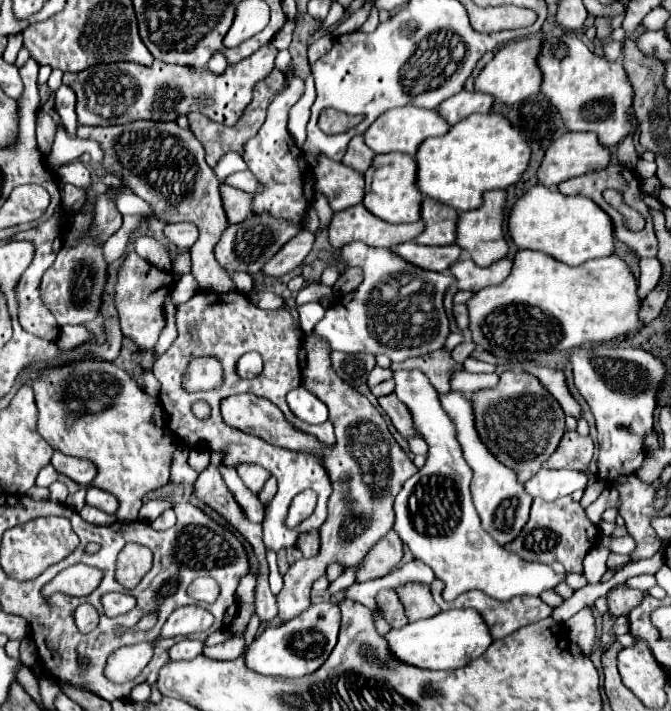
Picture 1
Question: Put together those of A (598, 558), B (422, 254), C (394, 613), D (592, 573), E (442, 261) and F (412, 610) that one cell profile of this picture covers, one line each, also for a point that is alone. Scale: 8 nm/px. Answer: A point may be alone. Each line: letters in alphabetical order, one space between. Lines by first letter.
A D
B E
C
F

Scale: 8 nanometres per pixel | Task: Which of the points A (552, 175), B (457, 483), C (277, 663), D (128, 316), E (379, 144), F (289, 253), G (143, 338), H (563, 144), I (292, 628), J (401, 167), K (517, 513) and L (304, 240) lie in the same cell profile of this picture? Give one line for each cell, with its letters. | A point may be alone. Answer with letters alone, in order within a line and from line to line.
A H
B
C I
D G
E
F L
J
K

